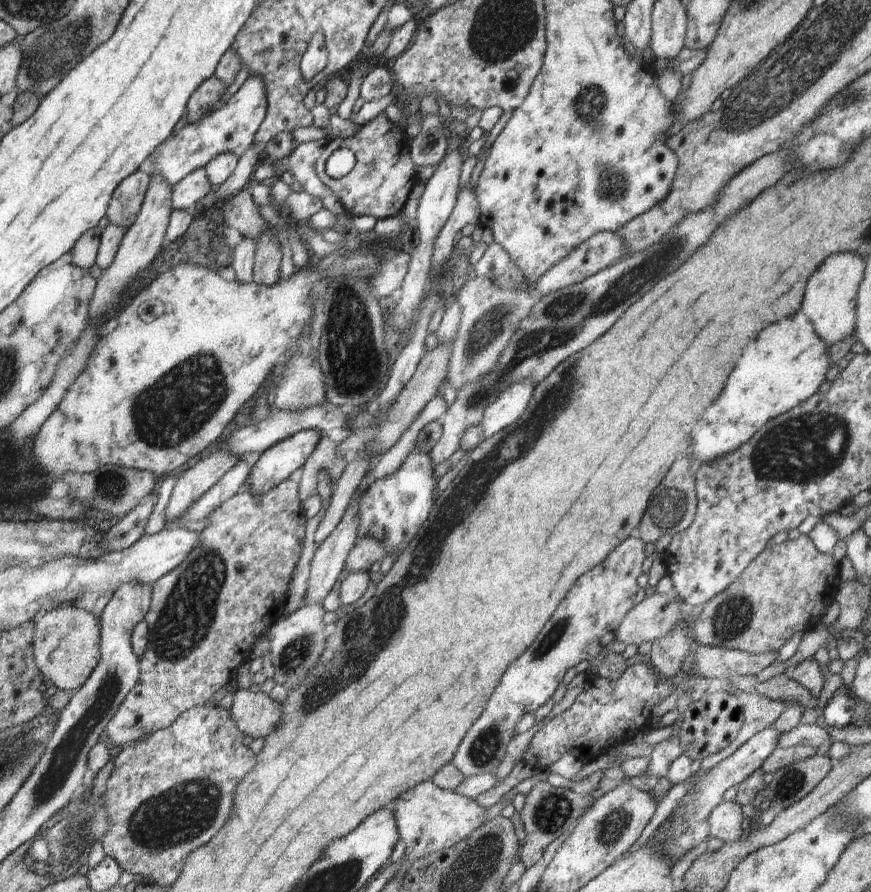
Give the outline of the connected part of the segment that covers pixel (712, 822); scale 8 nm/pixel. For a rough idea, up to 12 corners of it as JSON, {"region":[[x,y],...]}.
{"region":[[722,801],[708,824],[709,836],[733,843],[745,835],[741,806]]}

